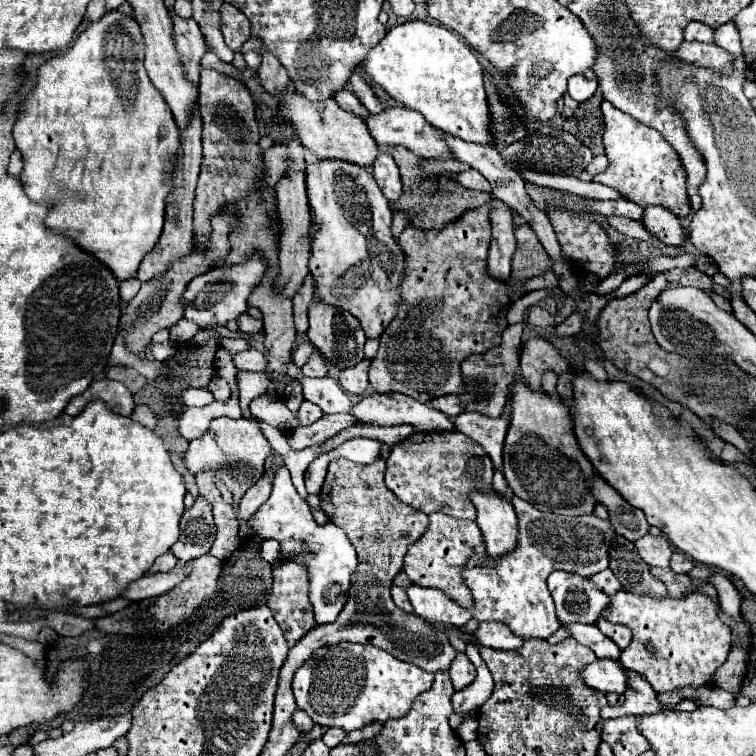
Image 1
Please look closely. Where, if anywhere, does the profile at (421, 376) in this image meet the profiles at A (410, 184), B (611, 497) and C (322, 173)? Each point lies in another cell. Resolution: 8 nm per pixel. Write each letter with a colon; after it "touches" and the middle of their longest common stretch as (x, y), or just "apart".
A: touches (450, 221)
B: apart
C: touches (399, 286)

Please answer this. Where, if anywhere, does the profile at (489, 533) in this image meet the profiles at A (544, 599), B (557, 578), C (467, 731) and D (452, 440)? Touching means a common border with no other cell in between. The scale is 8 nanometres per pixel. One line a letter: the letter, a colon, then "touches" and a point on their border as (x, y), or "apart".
A: touches (517, 533)
B: apart
C: apart
D: touches (473, 502)

